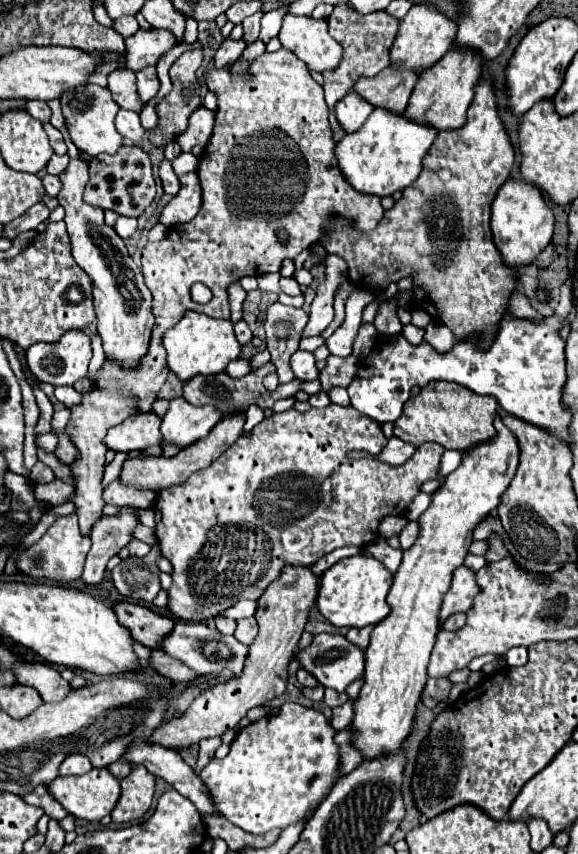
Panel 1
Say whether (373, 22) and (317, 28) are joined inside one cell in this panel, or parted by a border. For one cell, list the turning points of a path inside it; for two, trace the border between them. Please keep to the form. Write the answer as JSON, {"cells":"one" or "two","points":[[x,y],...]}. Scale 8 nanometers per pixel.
{"cells":"two","points":[[322,73],[335,69],[337,64],[340,64],[343,55],[340,43],[329,34],[327,19]]}

